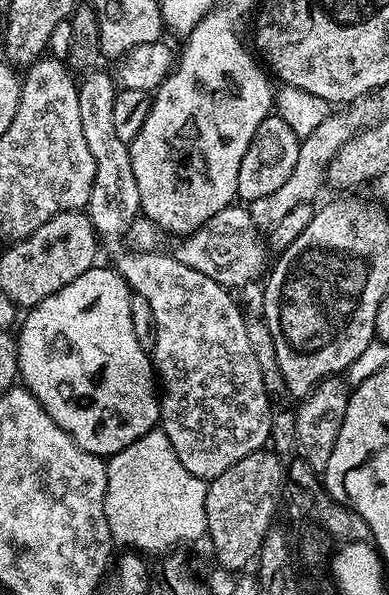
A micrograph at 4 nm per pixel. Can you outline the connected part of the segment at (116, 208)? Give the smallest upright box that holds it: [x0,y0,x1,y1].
[78,69,142,242]

